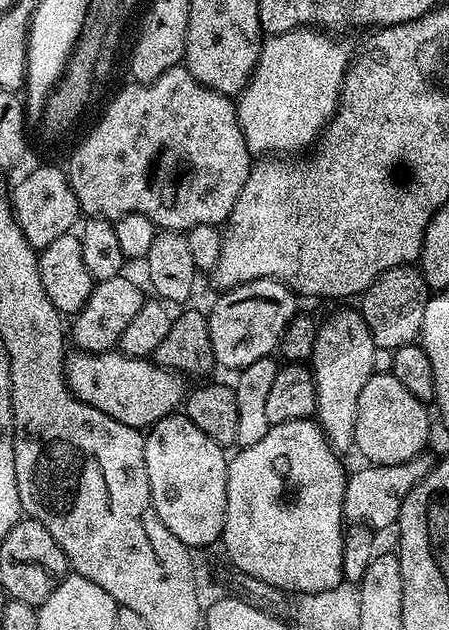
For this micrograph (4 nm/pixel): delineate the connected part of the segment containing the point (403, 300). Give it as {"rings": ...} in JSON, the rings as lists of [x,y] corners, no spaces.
{"rings":[[[410,265],[383,270],[361,296],[361,313],[365,324],[369,324],[375,349],[394,351],[416,345],[420,341],[421,324],[425,324],[425,304],[428,297],[429,287],[423,278],[422,269]]]}

